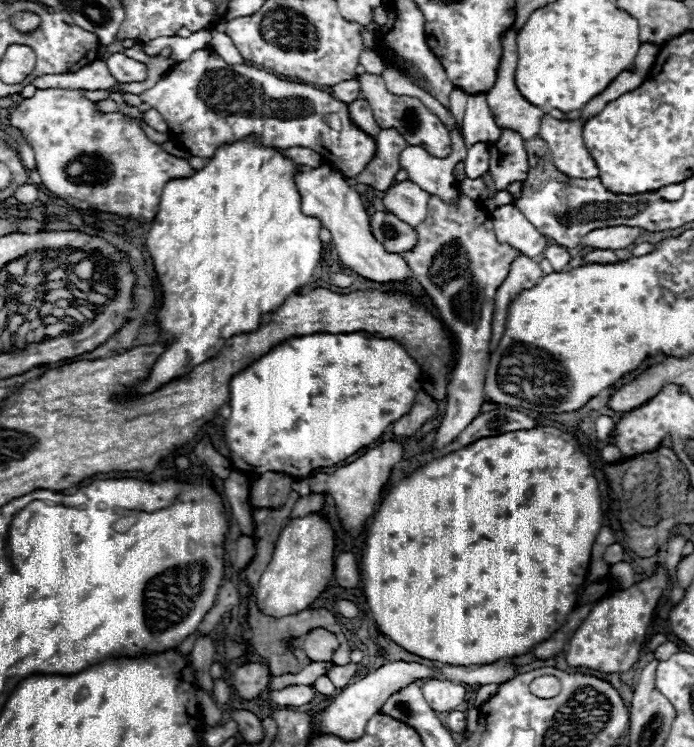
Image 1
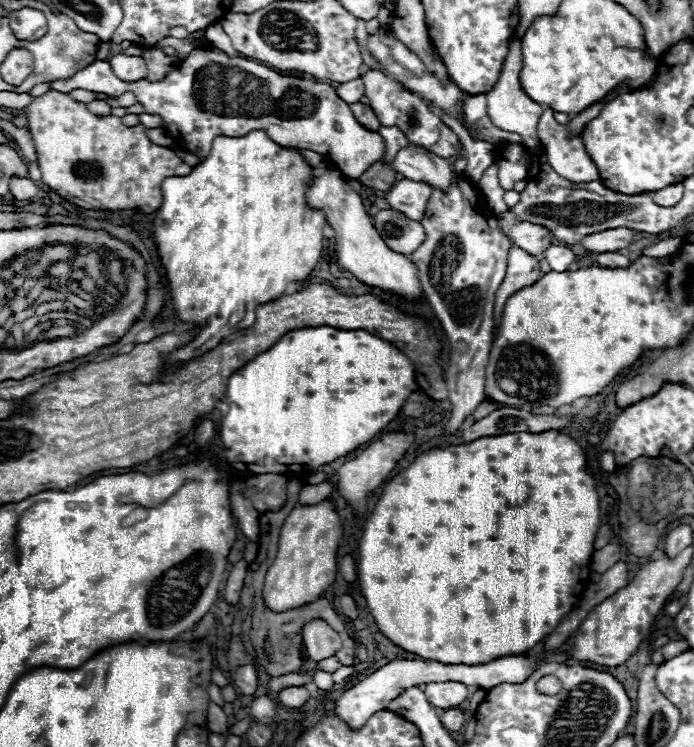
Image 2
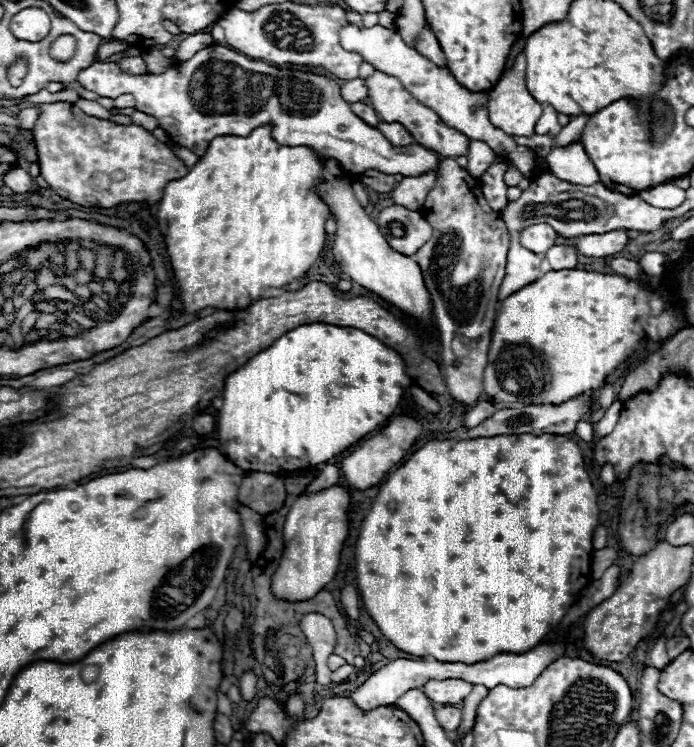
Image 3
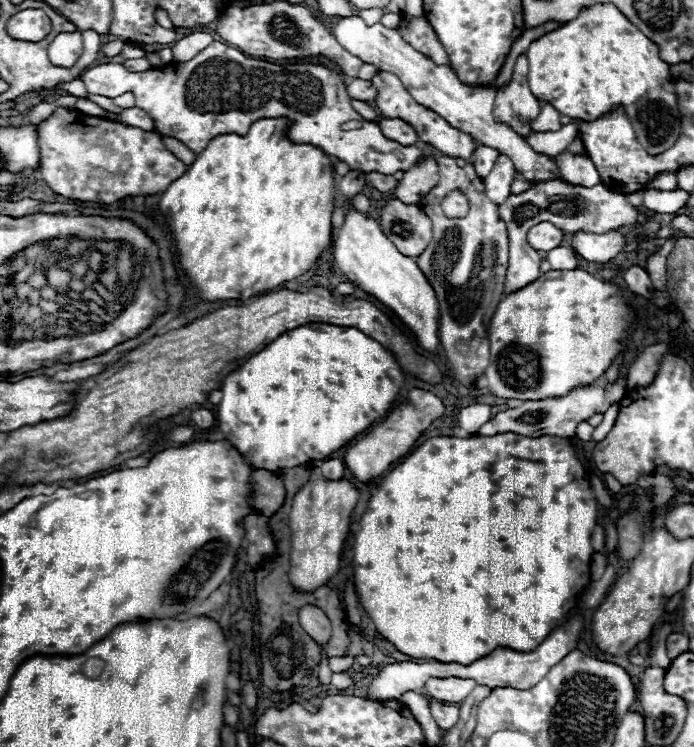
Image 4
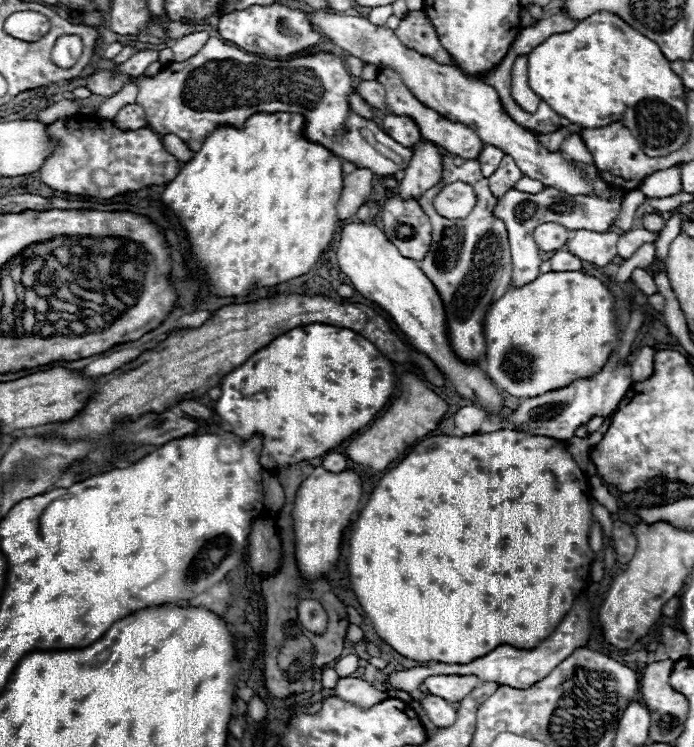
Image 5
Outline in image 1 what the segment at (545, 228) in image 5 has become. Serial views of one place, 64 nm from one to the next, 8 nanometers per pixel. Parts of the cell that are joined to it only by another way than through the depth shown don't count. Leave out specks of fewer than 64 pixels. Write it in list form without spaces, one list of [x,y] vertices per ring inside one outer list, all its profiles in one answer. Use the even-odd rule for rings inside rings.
[[[516,204],[500,206],[492,212],[494,234],[500,244],[508,244],[518,252],[534,258],[544,252],[548,238],[542,236],[526,216],[516,208]]]

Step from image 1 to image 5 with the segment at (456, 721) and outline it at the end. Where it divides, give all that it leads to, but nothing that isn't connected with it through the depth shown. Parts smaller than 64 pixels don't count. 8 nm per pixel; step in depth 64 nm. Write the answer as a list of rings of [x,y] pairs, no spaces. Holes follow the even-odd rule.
[[[426,694],[422,698],[422,706],[426,708],[428,716],[434,720],[434,724],[438,728],[448,728],[454,724],[456,720],[456,708],[452,708],[446,700],[438,698],[438,696],[432,696],[432,694]]]

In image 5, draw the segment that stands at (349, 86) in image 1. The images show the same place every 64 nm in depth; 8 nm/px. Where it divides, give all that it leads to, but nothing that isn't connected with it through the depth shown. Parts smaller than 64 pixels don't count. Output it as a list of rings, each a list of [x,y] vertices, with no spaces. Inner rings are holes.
[[[362,80],[362,82],[360,82],[358,86],[354,86],[352,90],[354,90],[358,96],[362,96],[372,108],[380,108],[384,114],[388,114],[386,102],[384,102],[386,92],[384,92],[382,84],[378,84],[376,80]]]

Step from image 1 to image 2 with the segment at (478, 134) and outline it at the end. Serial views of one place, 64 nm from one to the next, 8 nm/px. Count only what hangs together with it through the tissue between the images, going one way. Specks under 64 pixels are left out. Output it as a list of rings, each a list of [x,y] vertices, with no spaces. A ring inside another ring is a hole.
[[[474,94],[466,100],[464,106],[466,114],[466,126],[470,130],[470,136],[476,140],[486,140],[486,142],[496,142],[496,140],[516,140],[522,142],[518,134],[514,132],[502,132],[498,130],[492,120],[486,116],[486,96],[484,94]]]

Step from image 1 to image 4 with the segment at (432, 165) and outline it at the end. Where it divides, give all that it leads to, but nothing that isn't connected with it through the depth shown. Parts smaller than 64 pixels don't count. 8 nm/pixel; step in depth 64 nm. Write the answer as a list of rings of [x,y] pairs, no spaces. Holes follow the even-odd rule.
[[[214,40],[202,52],[198,52],[192,60],[174,62],[174,64],[164,66],[162,70],[128,72],[122,64],[98,64],[82,72],[80,80],[86,84],[90,94],[100,94],[106,98],[116,98],[124,92],[132,92],[136,96],[136,106],[154,120],[156,132],[180,140],[194,154],[200,154],[206,148],[206,144],[218,134],[234,132],[234,134],[246,136],[246,132],[256,120],[288,118],[292,122],[286,132],[290,142],[312,144],[320,148],[324,154],[336,156],[338,160],[346,162],[352,170],[382,172],[382,174],[406,172],[412,166],[416,166],[425,155],[416,146],[402,146],[394,140],[388,140],[376,122],[368,122],[362,116],[358,116],[350,106],[350,98],[346,96],[346,84],[342,82],[340,74],[334,68],[324,66],[324,64],[278,66],[278,64],[270,64],[270,62],[256,60],[250,56],[246,58],[246,54],[240,52],[238,48],[218,42],[218,40]]]

